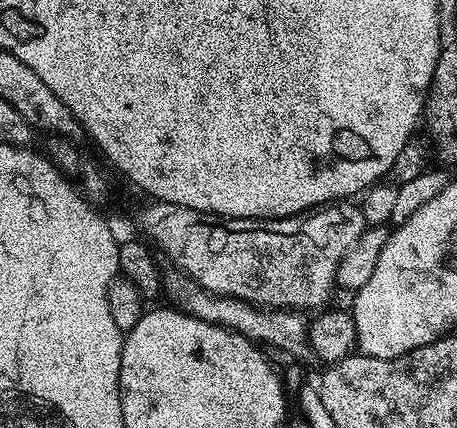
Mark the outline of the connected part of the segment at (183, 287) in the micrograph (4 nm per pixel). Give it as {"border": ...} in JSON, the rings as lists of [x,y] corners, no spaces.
{"border":[[[182,280],[179,284],[176,306],[186,314],[211,322],[213,326],[223,326],[234,330],[237,334],[243,334],[255,344],[267,342],[275,351],[290,352],[296,360],[311,357],[310,328],[307,315],[303,311],[275,310],[255,306],[252,302],[241,302],[239,298],[221,298],[218,294],[209,294],[197,282],[189,280]]]}

